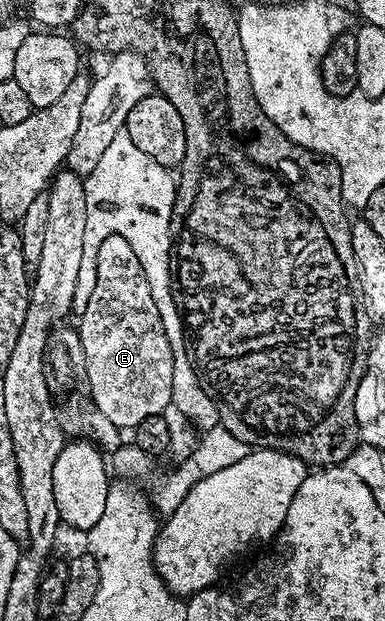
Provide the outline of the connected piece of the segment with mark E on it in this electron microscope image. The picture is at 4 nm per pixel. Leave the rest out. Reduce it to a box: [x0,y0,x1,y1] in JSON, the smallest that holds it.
[77,234,177,431]

